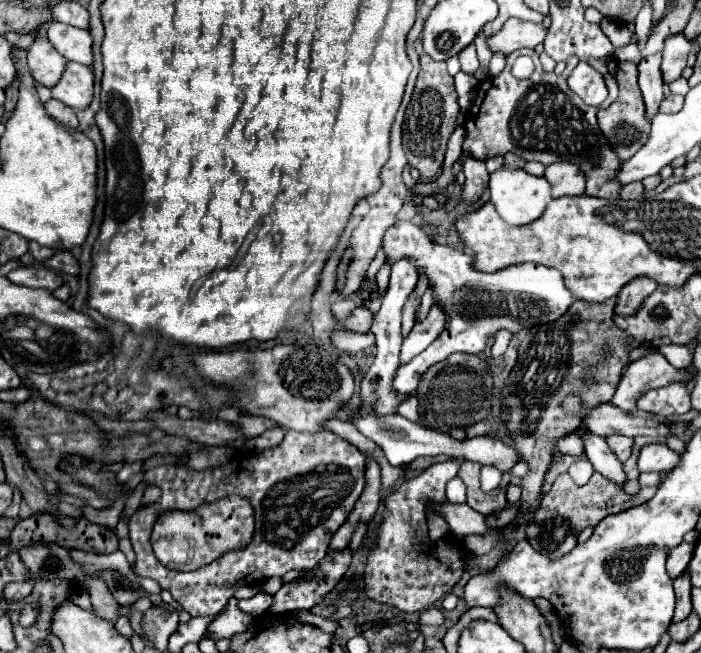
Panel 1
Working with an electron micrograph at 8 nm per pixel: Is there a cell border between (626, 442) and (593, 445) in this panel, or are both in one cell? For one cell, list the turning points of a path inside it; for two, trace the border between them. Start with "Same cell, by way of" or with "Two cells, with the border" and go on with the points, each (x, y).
Two cells, with the border (605, 438), (608, 447), (612, 450), (612, 453), (621, 462), (623, 462)

